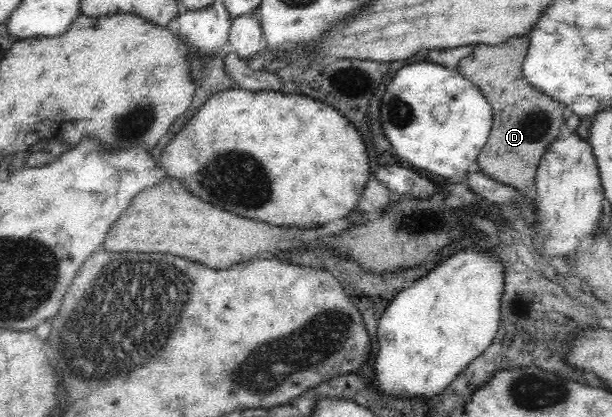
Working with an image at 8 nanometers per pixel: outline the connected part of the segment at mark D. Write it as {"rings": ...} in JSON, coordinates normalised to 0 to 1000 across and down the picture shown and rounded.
{"rings":[[[840,89],[804,113],[781,106],[745,161],[748,175],[784,211],[807,261],[807,305],[779,376],[776,405],[853,458],[864,458],[874,444],[884,376],[923,305],[930,273],[925,254],[863,199],[853,163],[861,122],[863,89]]]}

